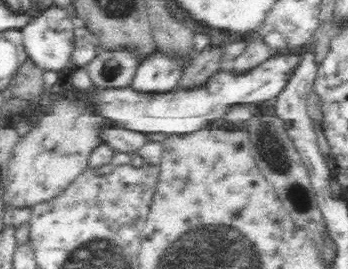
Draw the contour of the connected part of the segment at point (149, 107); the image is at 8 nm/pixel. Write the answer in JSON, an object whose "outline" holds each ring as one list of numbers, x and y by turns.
{"outline":[[302,45,292,54,274,53,271,58,261,62,244,74,232,74,229,69,224,69,210,76,210,80,192,90,175,89,166,94,144,94,136,92,129,86,124,88,105,88,94,90,80,90,72,87,64,94,69,100,77,100,91,108,91,112,107,121,108,126,131,130,131,132,150,133,163,132,167,135,185,135,206,128,210,120,218,120,228,112,232,104,254,104,267,100,275,100,283,94,286,84,292,80,296,66,300,66,303,55,308,47]]}

